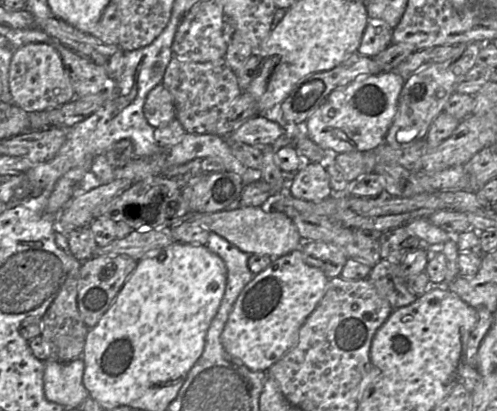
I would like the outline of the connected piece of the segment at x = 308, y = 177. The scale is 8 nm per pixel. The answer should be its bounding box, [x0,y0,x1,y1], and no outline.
[289,163,332,202]

